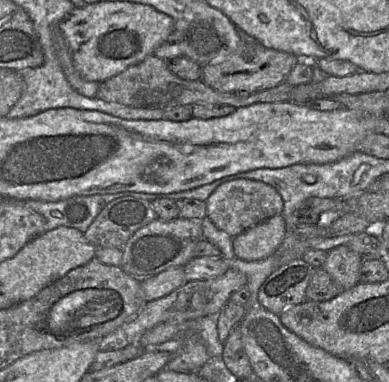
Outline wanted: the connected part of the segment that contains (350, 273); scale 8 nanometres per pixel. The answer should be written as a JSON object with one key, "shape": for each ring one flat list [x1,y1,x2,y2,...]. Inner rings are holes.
{"shape":[[340,245,327,252,322,268,342,290,347,290,360,282,362,261,348,245]]}

